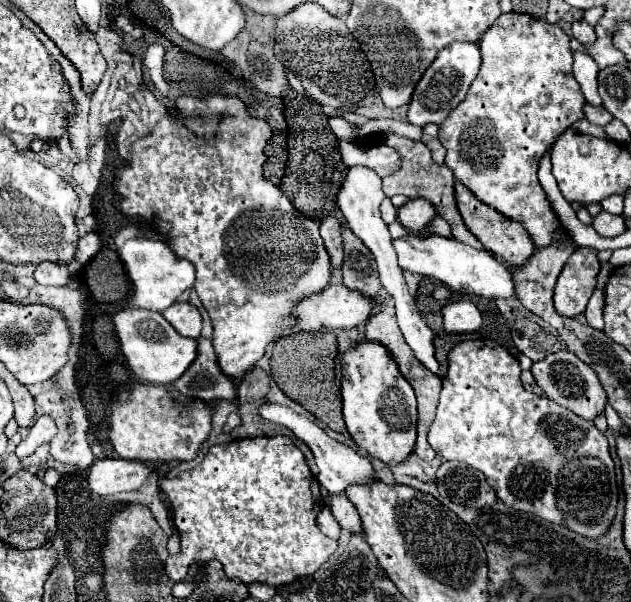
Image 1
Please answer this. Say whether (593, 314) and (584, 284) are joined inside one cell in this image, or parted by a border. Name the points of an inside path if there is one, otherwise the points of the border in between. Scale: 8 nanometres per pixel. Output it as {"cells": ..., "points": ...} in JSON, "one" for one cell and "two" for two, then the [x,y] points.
{"cells":"two","points":[[584,313],[586,311],[586,306],[588,305],[588,302],[590,301],[592,294],[594,293],[594,290],[597,289]]}

